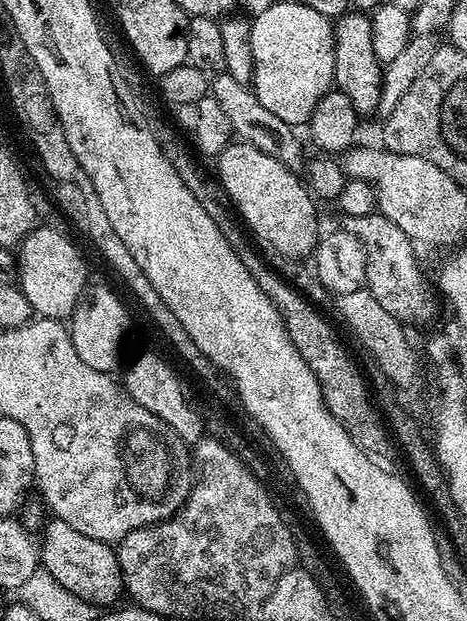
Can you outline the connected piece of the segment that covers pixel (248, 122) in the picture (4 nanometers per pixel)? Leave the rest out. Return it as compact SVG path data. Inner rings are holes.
M218 72L210 80L210 96L222 106L223 113L232 125L234 134L242 141L255 145L257 149L275 157L289 170L300 170L305 163L303 147L299 140L295 139L294 128L285 121L279 121L275 113L270 113L263 107L263 103L246 84L237 82L225 72Z

